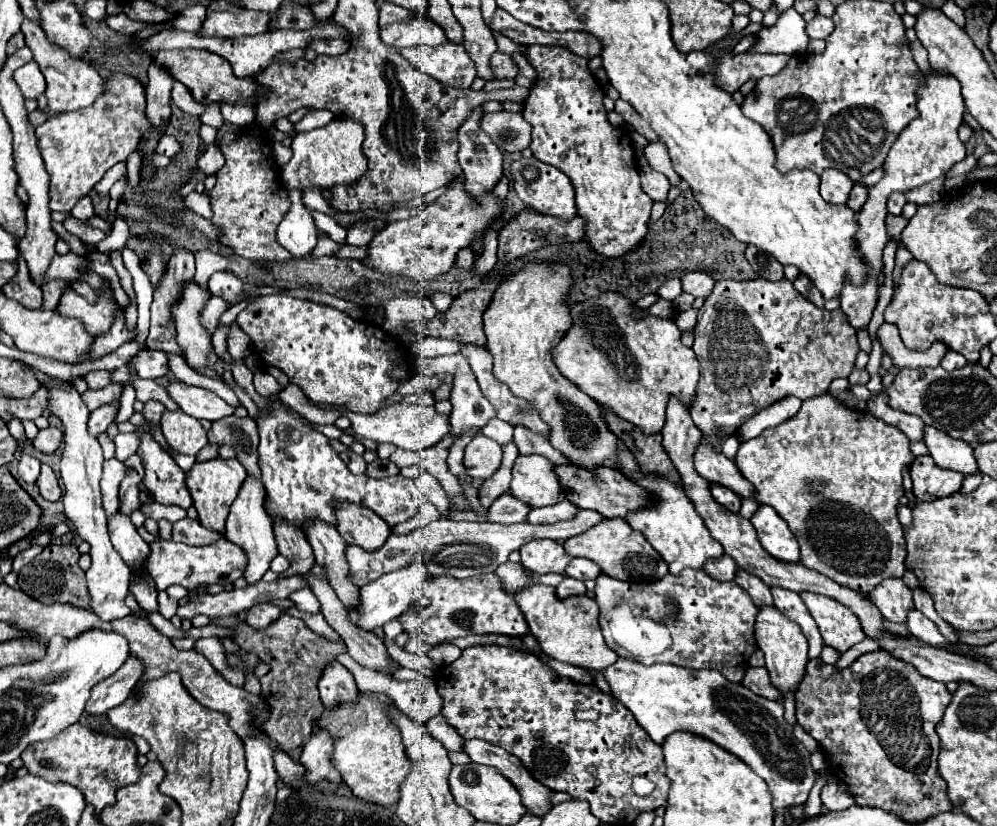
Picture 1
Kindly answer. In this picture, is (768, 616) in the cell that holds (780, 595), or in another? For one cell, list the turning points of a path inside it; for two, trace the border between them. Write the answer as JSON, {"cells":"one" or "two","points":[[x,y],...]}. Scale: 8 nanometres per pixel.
{"cells":"two","points":[[774,606],[783,615],[785,615],[787,619],[794,621],[801,628],[802,634],[805,635],[805,637],[808,639],[808,656],[810,658]]}

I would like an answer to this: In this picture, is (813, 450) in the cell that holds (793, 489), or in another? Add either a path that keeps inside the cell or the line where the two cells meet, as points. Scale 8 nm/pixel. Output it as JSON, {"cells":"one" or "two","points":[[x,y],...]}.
{"cells":"one","points":[[805,467]]}

